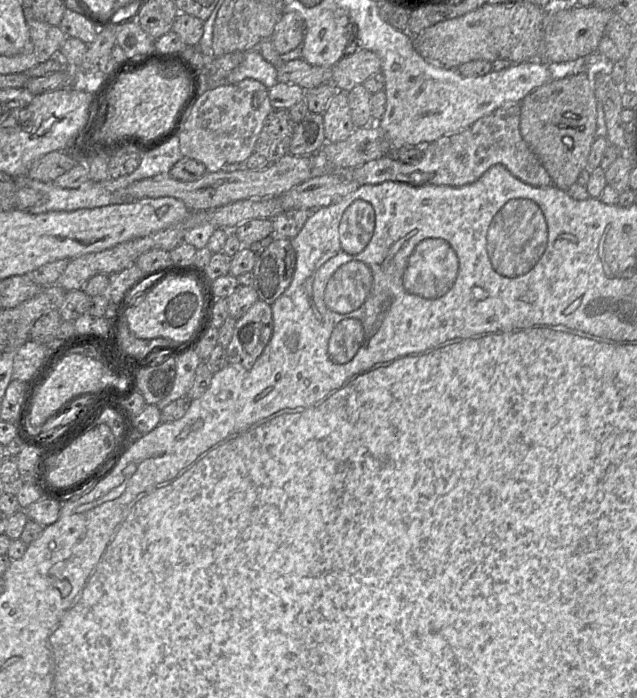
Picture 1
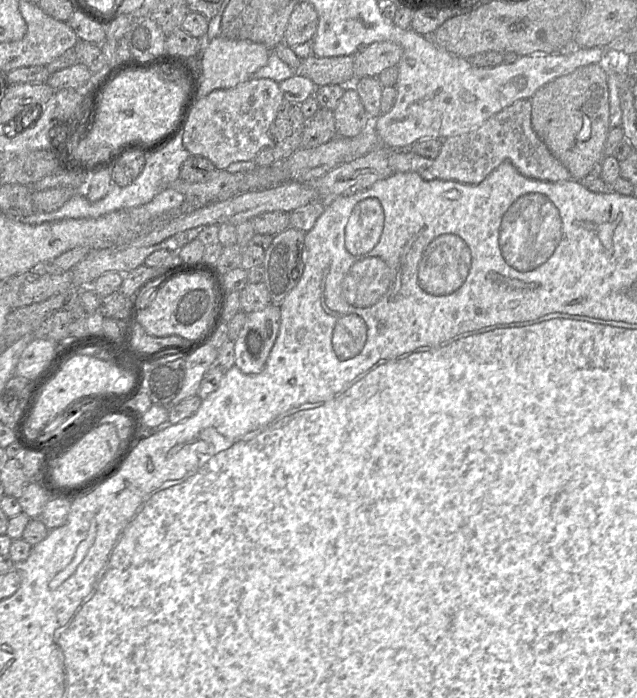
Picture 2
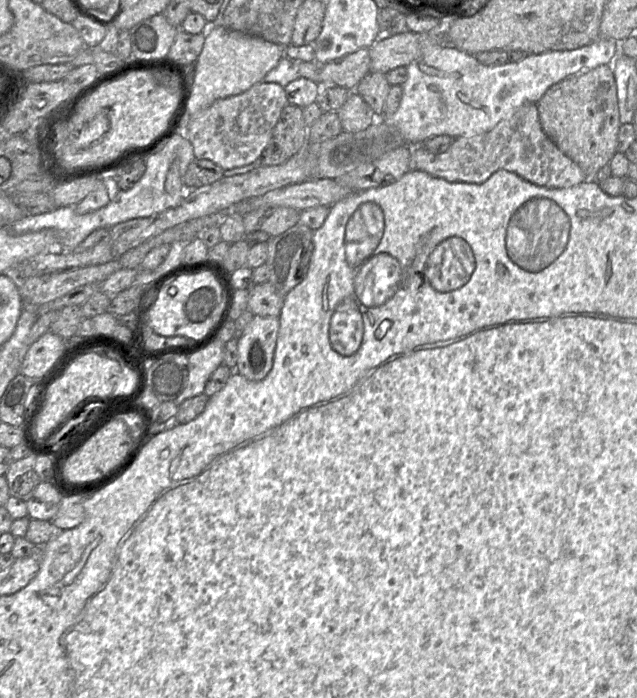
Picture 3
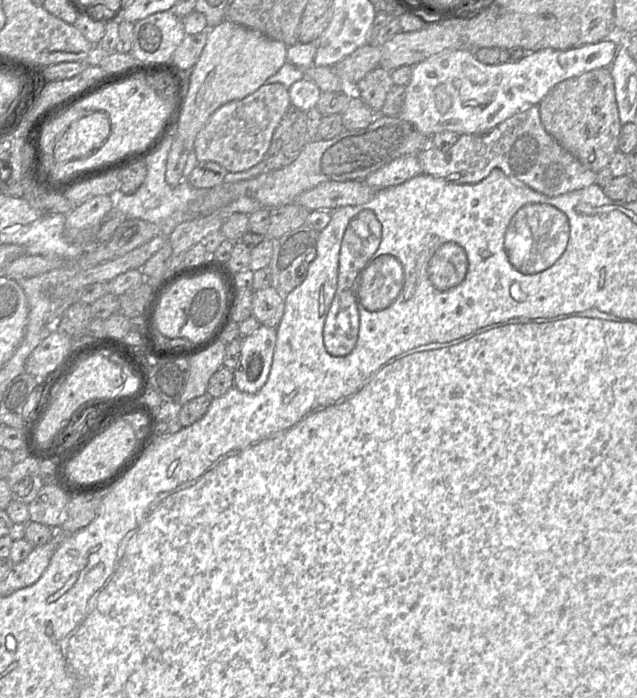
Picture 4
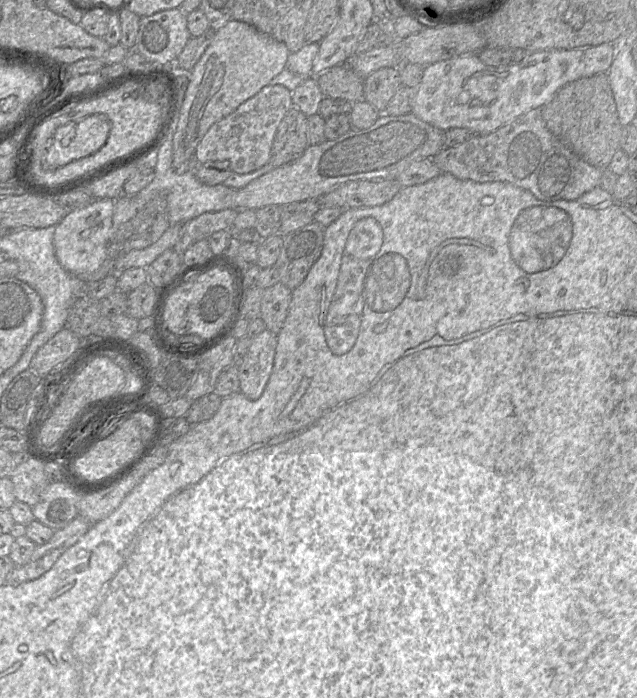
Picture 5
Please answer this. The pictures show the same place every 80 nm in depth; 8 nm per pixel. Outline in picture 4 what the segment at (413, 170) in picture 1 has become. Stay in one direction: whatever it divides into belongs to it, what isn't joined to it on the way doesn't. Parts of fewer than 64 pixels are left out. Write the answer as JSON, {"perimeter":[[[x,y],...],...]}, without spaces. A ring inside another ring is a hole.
{"perimeter":[[[538,105],[526,106],[486,134],[462,134],[447,151],[427,146],[417,155],[422,171],[458,184],[478,183],[494,169],[549,197],[596,183],[596,173],[563,148],[544,128]]]}

